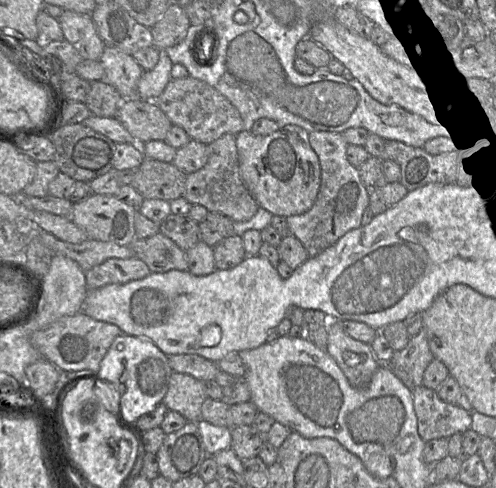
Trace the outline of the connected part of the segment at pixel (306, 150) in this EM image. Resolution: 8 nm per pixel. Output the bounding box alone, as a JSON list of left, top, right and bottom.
[235,124,321,217]

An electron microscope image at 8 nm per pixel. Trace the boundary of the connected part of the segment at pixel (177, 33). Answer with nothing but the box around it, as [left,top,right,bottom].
[151,5,191,51]

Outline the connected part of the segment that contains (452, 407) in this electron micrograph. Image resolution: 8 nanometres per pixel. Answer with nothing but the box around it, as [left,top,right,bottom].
[413,384,472,442]

